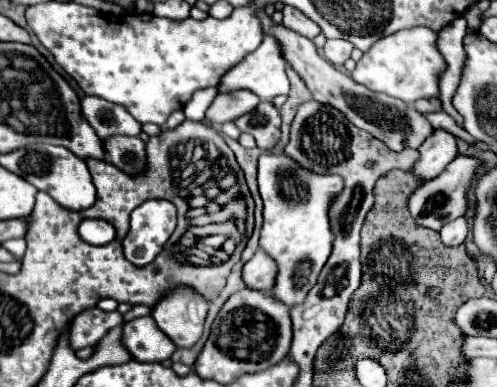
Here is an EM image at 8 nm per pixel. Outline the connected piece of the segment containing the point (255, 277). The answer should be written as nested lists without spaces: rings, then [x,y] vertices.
[[[259,249],[243,265],[243,281],[251,289],[259,289],[259,291],[269,293],[275,285],[275,277],[277,277],[277,265],[263,249]]]

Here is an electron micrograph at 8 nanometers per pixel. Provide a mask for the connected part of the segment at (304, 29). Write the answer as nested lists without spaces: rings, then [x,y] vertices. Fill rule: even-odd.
[[[283,7],[283,25],[307,39],[313,39],[315,35],[321,33],[319,25],[315,25],[309,17],[305,17],[303,13],[299,13],[299,9],[295,7]]]

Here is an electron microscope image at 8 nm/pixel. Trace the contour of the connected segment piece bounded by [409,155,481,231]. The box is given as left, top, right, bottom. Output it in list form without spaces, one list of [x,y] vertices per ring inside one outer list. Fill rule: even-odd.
[[[459,155],[457,159],[453,159],[447,169],[431,179],[431,181],[425,181],[409,199],[409,211],[411,211],[411,217],[423,225],[423,227],[429,227],[429,229],[435,229],[439,231],[445,223],[449,223],[449,219],[457,219],[461,215],[465,215],[467,207],[469,207],[469,199],[467,199],[467,193],[473,189],[473,177],[477,173],[477,169],[481,167],[481,159],[477,157],[469,157],[469,155]]]

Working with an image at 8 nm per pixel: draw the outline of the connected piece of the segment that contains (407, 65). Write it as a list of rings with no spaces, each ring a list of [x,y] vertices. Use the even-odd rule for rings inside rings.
[[[423,27],[383,37],[363,55],[361,61],[357,61],[355,71],[351,71],[349,77],[355,83],[365,85],[375,93],[385,93],[401,101],[437,97],[439,73],[445,71],[445,61],[437,51],[435,41],[437,41],[437,33],[431,33],[431,29],[423,29]]]

